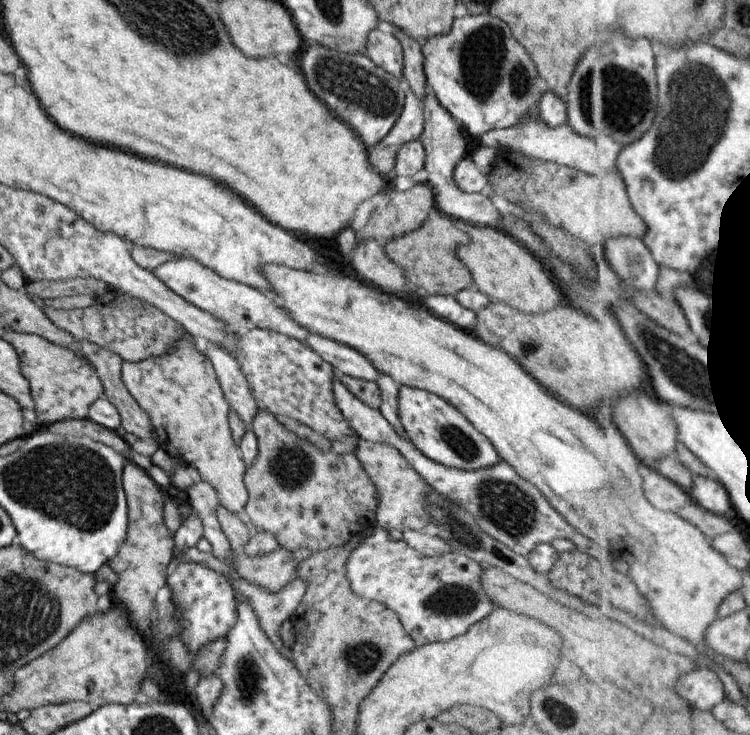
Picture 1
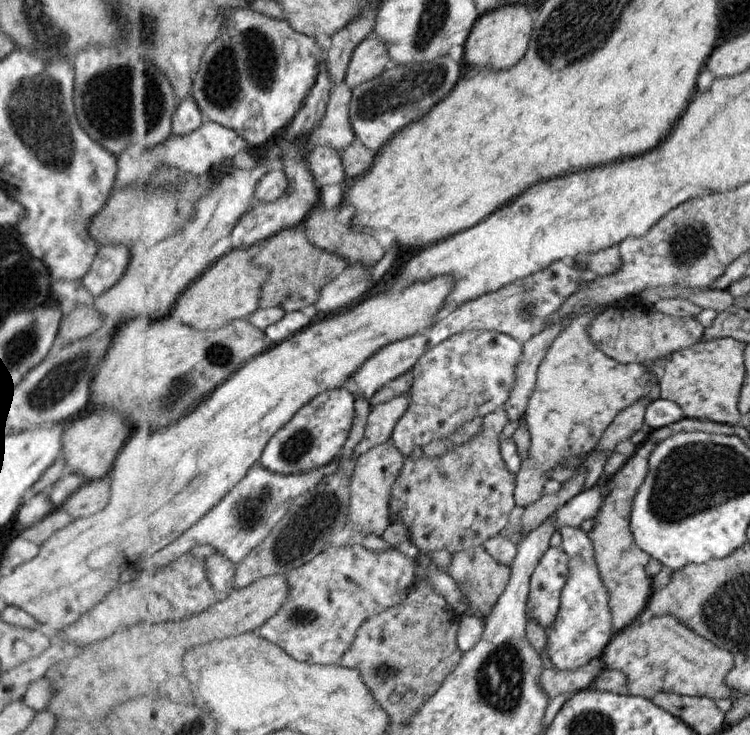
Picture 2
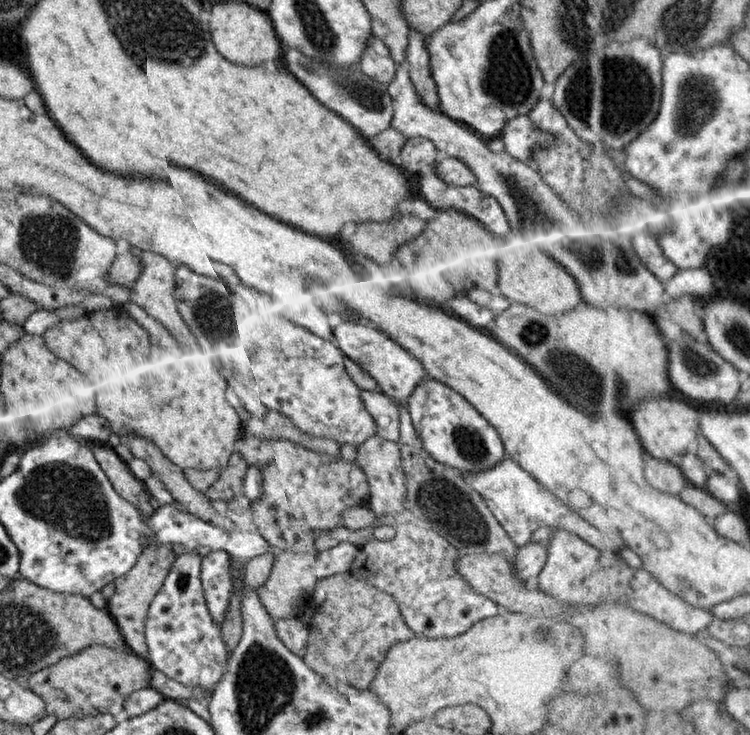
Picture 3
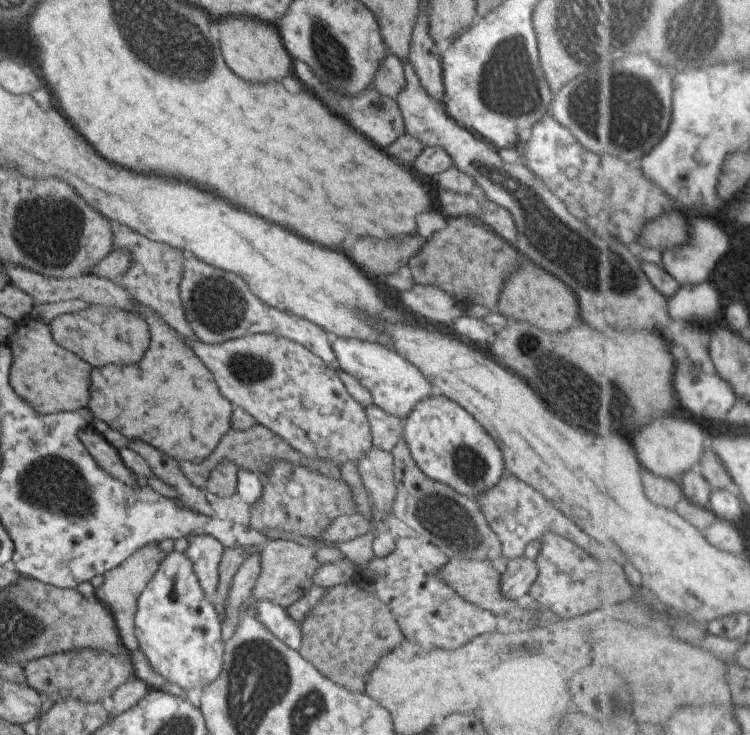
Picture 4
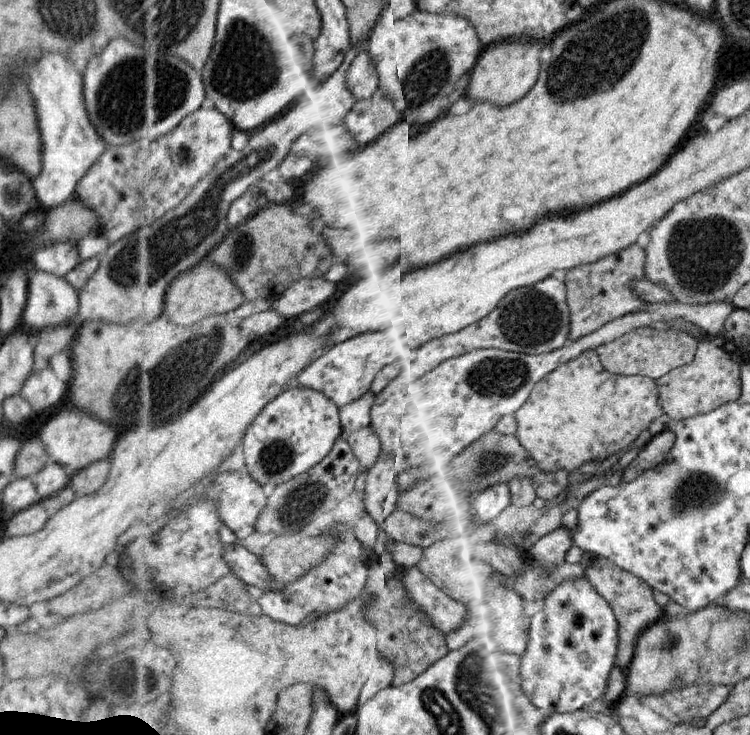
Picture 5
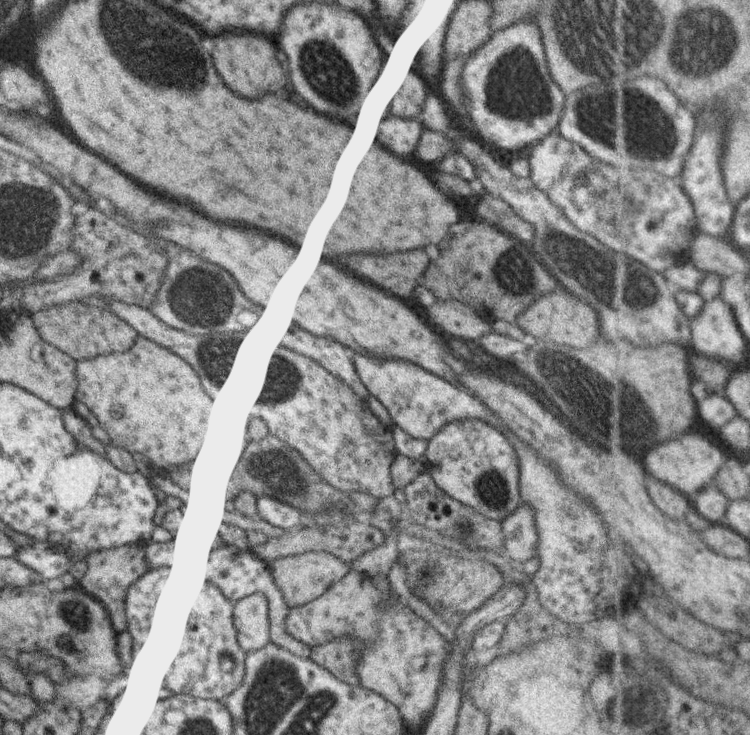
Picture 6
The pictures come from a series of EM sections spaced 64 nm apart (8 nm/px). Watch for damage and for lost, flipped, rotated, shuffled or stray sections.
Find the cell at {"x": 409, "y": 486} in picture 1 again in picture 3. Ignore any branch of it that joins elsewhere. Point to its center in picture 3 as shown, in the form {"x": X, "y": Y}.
{"x": 379, "y": 458}

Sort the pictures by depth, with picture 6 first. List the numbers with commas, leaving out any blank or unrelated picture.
6, 5, 4, 3, 2, 1

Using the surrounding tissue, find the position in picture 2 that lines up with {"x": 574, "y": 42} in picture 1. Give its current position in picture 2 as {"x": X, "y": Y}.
{"x": 161, "y": 41}

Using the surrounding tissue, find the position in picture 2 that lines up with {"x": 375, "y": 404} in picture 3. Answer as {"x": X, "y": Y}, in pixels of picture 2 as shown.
{"x": 385, "y": 414}

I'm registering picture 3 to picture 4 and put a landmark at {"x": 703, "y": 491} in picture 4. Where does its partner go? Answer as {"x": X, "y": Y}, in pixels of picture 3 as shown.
{"x": 706, "y": 479}

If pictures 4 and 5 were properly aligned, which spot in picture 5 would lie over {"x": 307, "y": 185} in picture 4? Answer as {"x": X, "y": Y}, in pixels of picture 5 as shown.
{"x": 444, "y": 201}

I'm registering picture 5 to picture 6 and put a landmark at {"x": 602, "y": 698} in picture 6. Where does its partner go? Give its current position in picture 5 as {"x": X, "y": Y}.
{"x": 159, "y": 670}

